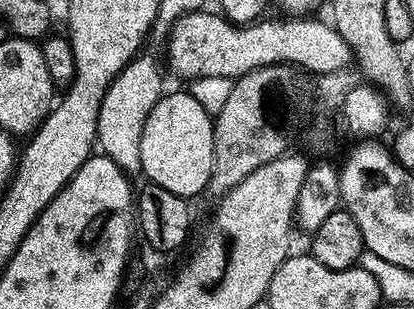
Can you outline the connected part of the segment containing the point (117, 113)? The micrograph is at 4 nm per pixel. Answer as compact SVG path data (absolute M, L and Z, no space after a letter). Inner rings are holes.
M137 55L112 79L98 110L96 142L99 151L109 156L121 170L129 174L140 172L142 130L146 126L146 118L150 118L150 110L154 110L154 106L166 92L159 62L152 56L144 55Z

